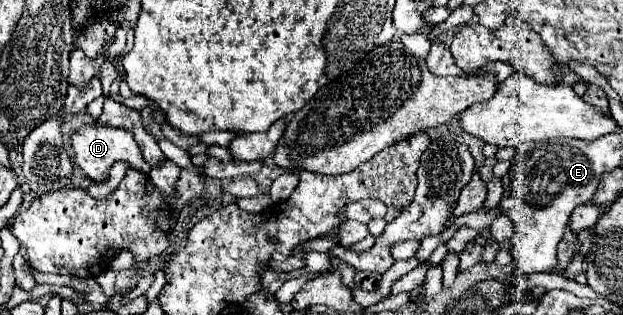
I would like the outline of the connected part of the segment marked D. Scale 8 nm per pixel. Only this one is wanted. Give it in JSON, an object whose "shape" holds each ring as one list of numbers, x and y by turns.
{"shape":[[93,123,91,127,81,127,73,137,71,137,73,149,77,153,77,163,85,171,85,175,95,181,95,183,105,183,109,179,109,169,117,161,129,163,133,169,151,169,149,163,143,159,143,153,139,145,135,143,135,137,131,131,121,129,121,127,105,127,99,123]]}

